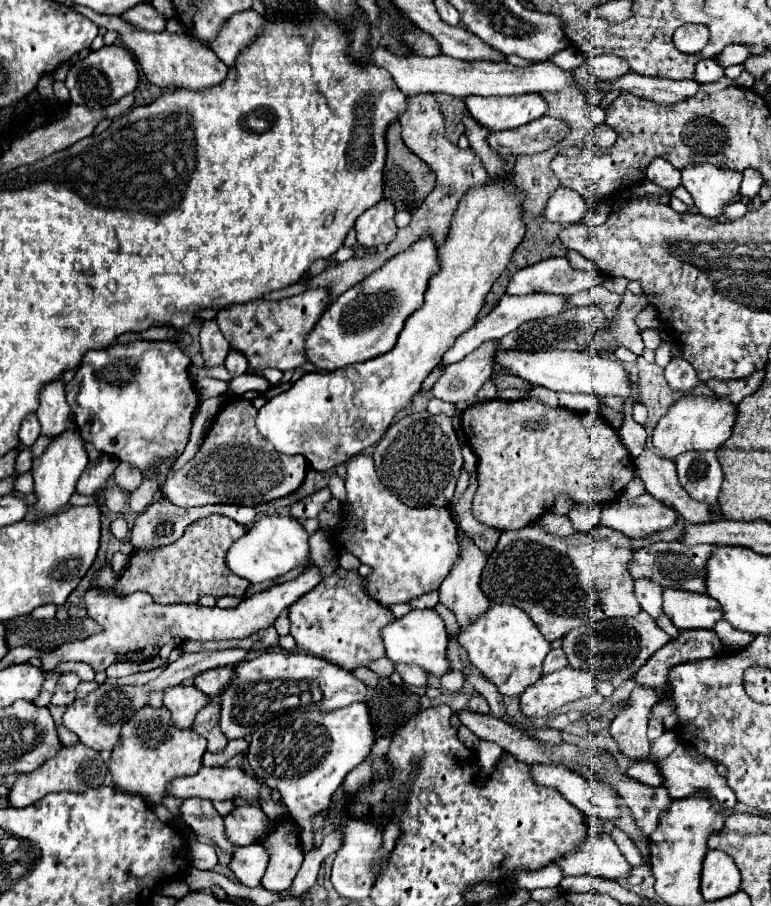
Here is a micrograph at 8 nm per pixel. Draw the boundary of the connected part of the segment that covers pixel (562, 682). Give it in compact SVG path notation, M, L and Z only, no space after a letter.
M562 668L540 678L532 688L526 688L520 696L520 706L526 716L548 718L560 706L580 700L596 690L596 680L588 672L576 672L574 668Z

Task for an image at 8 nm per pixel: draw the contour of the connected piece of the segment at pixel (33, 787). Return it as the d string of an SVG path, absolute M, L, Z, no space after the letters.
M80 742L74 744L74 746L62 746L58 756L48 758L48 762L44 762L34 772L20 774L16 778L16 782L10 786L8 800L10 800L12 806L24 808L24 806L34 804L36 800L44 798L50 792L62 792L62 790L66 790L66 792L84 792L88 788L98 788L104 782L106 772L108 772L108 768L106 768L106 764L102 762L102 758L96 750L92 750L92 748L88 748Z

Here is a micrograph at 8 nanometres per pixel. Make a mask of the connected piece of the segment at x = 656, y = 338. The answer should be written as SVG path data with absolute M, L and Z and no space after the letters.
M646 330L646 332L642 332L642 340L644 340L644 346L650 348L650 350L656 350L660 346L660 342L662 342L658 330Z

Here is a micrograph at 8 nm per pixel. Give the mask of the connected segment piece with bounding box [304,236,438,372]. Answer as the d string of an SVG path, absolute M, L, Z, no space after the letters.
M422 236L410 250L388 260L364 282L344 292L324 310L308 334L304 354L316 370L334 372L338 368L372 360L394 348L406 318L424 304L428 280L438 270L438 252L430 236Z

